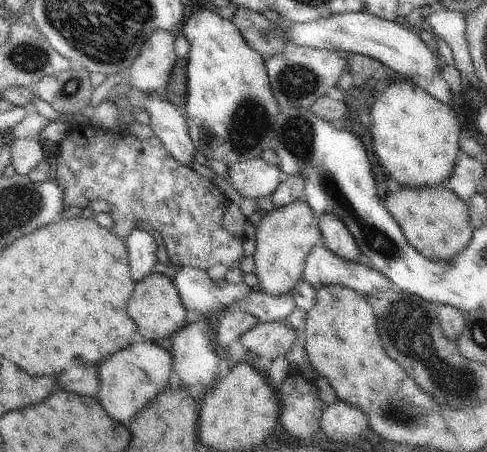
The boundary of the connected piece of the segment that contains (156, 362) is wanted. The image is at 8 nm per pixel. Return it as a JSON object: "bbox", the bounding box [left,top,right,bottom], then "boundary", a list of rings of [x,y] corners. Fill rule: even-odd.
{"bbox":[96,339,176,425],"boundary":[[[137,339],[101,362],[96,399],[112,419],[128,425],[140,408],[150,403],[155,395],[170,388],[170,383],[176,380],[171,371],[172,364],[171,352],[153,341]]]}

